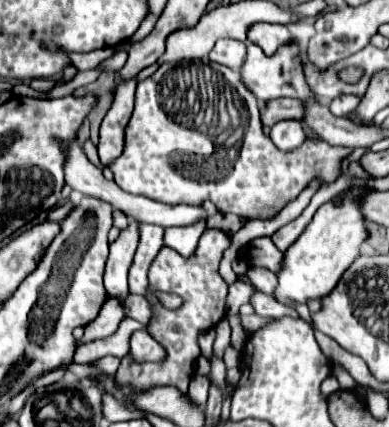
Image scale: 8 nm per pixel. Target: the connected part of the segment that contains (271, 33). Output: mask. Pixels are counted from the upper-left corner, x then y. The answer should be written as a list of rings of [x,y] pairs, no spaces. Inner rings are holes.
[[[253,23],[247,31],[247,39],[255,45],[259,45],[263,49],[263,53],[271,55],[275,53],[275,49],[279,49],[279,45],[283,45],[285,41],[291,41],[291,33],[287,31],[285,25],[279,23]]]

